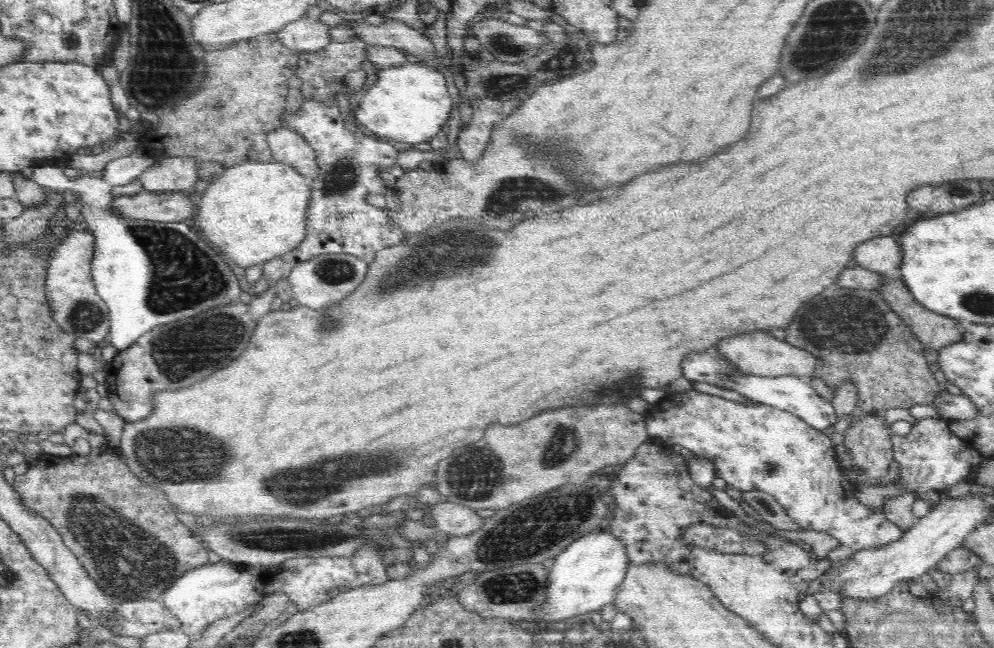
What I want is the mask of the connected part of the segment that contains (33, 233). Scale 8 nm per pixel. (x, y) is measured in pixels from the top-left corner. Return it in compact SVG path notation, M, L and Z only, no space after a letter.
M44 187L47 200L38 207L24 208L23 213L16 218L3 222L3 241L5 246L22 246L30 244L32 240L38 240L42 232L48 228L47 222L54 215L62 199L54 191Z

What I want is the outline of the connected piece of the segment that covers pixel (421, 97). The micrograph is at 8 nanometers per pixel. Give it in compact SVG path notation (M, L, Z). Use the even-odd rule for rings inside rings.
M410 59L406 63L390 68L381 69L377 74L377 81L370 86L359 102L355 110L355 117L368 132L376 135L376 138L386 141L403 141L411 145L423 142L430 142L436 134L442 130L442 125L450 121L449 114L454 103L446 88L446 79L437 65Z

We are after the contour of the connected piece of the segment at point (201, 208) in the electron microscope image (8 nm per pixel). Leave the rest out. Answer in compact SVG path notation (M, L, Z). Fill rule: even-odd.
M245 161L224 170L202 193L194 216L195 224L208 238L207 242L224 252L230 261L244 268L261 266L294 250L306 238L306 208L311 195L308 178L300 176L292 166L274 161Z

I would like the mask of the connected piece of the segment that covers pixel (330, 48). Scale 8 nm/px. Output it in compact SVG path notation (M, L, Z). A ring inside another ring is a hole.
M354 36L348 42L334 42L332 40L326 48L318 50L318 52L299 53L297 68L294 70L293 76L302 80L299 91L302 93L304 100L324 102L324 100L332 98L334 94L343 92L347 88L344 83L344 76L348 72L354 72L354 70L360 68L361 62L365 60L365 48L367 46L368 44L363 38Z

